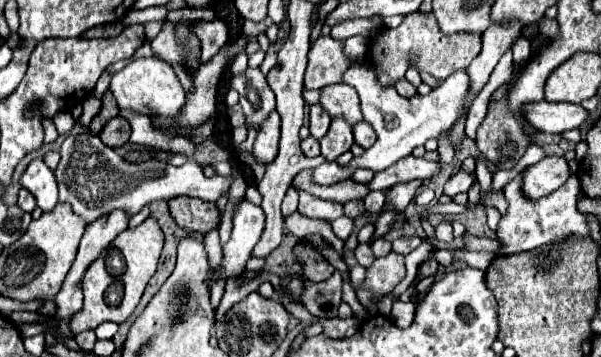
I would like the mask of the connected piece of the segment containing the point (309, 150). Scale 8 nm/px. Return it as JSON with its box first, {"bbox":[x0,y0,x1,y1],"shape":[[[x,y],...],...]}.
{"bbox":[301,136,319,158],"shape":[[[313,136],[305,138],[305,140],[301,142],[301,150],[303,150],[303,154],[305,154],[307,158],[319,156],[319,140],[313,140]]]}

